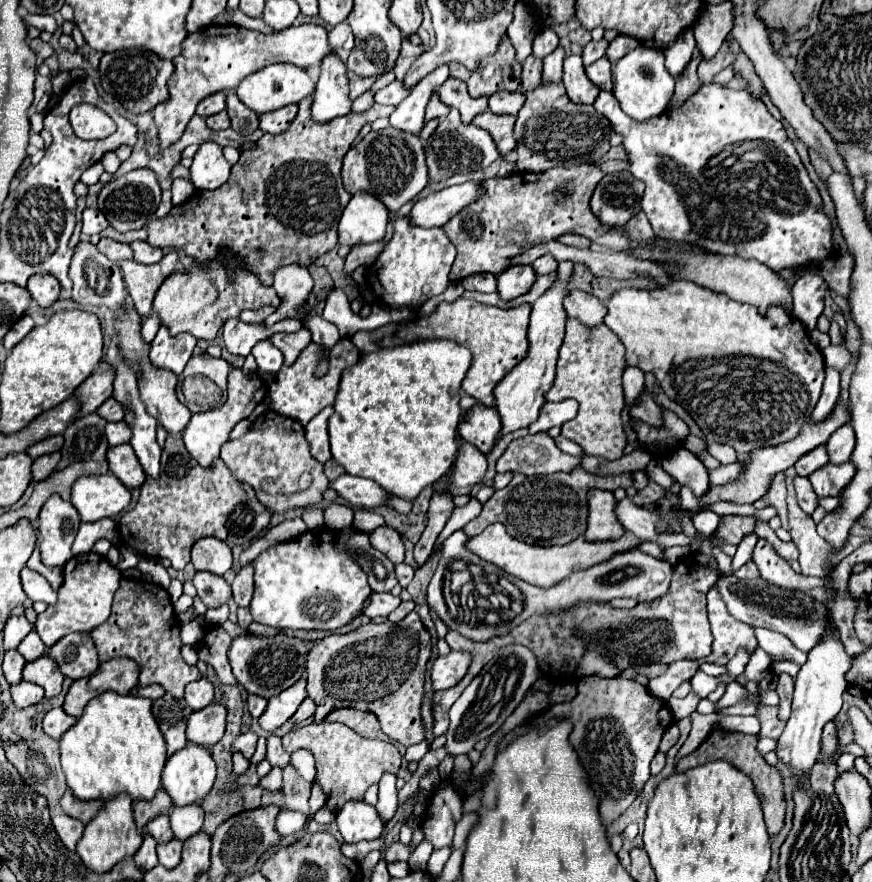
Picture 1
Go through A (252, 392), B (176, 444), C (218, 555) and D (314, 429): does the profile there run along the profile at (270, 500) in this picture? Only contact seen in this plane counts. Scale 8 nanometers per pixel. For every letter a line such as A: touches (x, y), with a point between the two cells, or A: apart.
A: touches (221, 447)
B: touches (247, 484)
C: apart
D: touches (309, 448)

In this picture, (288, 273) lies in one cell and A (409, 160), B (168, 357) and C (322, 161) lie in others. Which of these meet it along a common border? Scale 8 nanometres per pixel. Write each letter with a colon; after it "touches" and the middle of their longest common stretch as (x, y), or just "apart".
A: apart
B: apart
C: touches (286, 265)

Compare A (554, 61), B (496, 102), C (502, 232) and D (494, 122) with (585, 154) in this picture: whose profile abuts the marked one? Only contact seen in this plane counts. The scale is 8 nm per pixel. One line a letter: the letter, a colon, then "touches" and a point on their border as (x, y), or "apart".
A: touches (551, 83)
B: touches (522, 104)
C: touches (553, 167)
D: touches (513, 132)

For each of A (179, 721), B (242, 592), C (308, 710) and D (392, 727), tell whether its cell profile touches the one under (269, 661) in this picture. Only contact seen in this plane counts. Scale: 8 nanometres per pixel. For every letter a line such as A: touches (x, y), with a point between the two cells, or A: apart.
A: apart
B: apart
C: apart
D: touches (305, 662)

